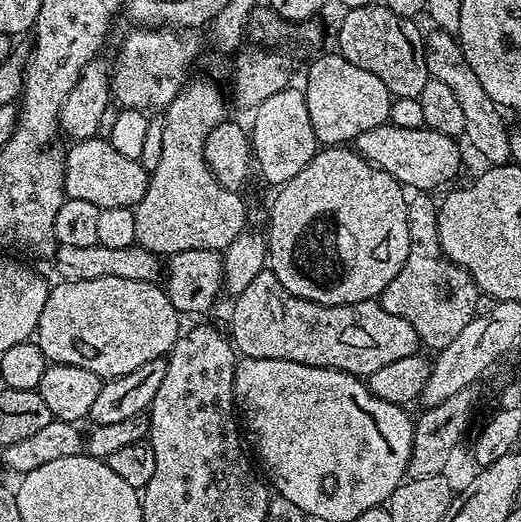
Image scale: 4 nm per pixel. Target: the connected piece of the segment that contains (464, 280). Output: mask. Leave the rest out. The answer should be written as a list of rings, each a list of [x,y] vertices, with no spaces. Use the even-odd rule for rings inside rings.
[[[416,191],[407,198],[406,227],[410,227],[410,251],[402,271],[390,279],[379,295],[380,306],[398,319],[406,319],[426,350],[439,351],[476,316],[474,303],[482,296],[474,279],[460,265],[455,265],[438,243],[438,201],[431,192]]]

